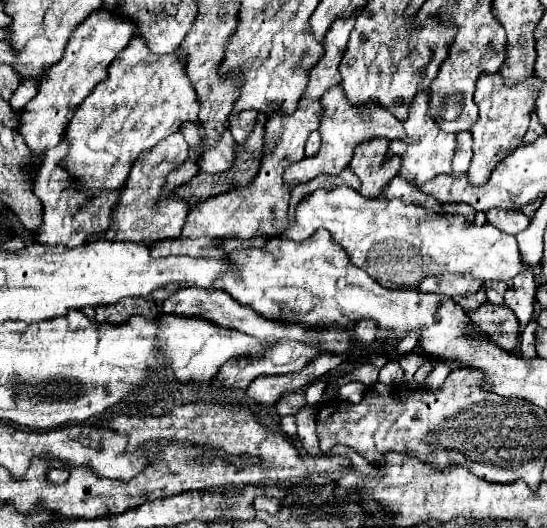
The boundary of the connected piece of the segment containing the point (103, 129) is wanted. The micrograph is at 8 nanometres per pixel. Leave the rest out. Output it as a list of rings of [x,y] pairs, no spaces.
[[[133,38],[123,54],[119,54],[109,66],[109,78],[99,82],[95,90],[75,108],[75,114],[63,136],[69,142],[69,154],[59,164],[63,170],[67,170],[69,178],[75,182],[75,188],[83,190],[87,198],[95,198],[101,190],[121,190],[127,182],[133,162],[137,162],[143,152],[151,152],[157,142],[169,134],[179,132],[183,124],[197,122],[197,114],[197,96],[193,94],[193,86],[189,86],[189,78],[185,76],[185,66],[181,60],[169,56],[157,58],[157,62],[153,62],[145,50],[145,42],[141,42],[141,38]]]

